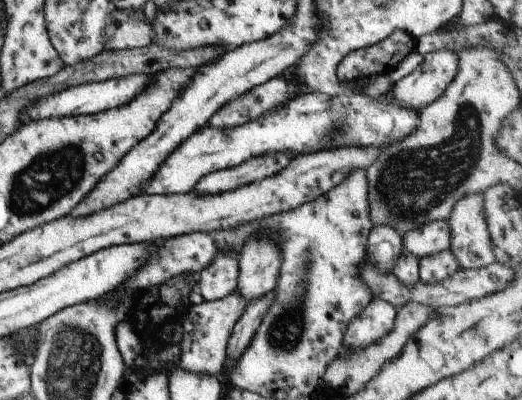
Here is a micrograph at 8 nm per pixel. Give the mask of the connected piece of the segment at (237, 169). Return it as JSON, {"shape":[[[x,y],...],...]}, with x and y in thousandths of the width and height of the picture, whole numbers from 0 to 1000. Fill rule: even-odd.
{"shape":[[[515,383],[485,393],[460,413],[391,440],[366,480],[375,488],[414,488],[496,455],[542,425],[567,393],[550,383]]]}

